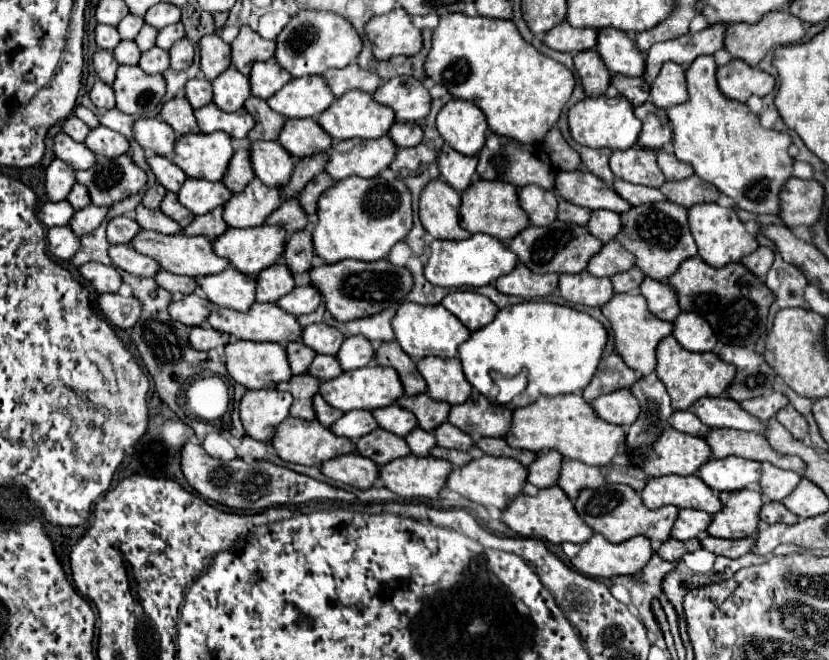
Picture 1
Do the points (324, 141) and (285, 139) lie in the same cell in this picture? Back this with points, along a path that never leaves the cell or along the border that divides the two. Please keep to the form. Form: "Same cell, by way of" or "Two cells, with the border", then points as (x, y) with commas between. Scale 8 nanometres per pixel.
Same cell, by way of (304, 133)

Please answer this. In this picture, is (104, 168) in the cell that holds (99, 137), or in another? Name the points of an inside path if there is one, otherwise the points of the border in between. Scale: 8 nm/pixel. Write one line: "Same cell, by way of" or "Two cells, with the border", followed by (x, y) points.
Two cells, with the border (97, 156), (107, 156), (108, 158), (115, 158), (116, 156), (121, 156), (122, 154), (127, 154), (129, 152)

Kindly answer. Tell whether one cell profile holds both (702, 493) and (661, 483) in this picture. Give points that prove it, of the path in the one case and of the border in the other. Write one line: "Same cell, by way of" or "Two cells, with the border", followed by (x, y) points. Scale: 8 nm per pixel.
Same cell, by way of (671, 484)

